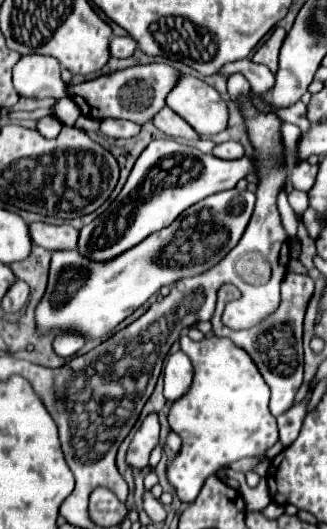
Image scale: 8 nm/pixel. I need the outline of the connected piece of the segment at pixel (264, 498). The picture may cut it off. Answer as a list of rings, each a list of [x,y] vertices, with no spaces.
[[[223,467],[221,470],[225,471],[228,477],[236,479],[241,485],[239,493],[245,502],[247,512],[261,511],[270,503],[269,489],[265,478],[261,478],[258,487],[250,488],[243,473],[235,472],[229,467]]]

